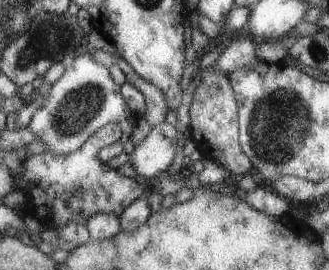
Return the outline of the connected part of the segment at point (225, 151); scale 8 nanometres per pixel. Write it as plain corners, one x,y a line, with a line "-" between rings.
213,64
209,65
208,68
200,68
198,73
201,80
199,80
198,87
194,89
188,108
189,125
187,130
189,136
203,158
218,162
229,172
232,179
236,180
251,172
252,166
248,156
241,152
239,146
238,108
231,90
229,76
215,72

